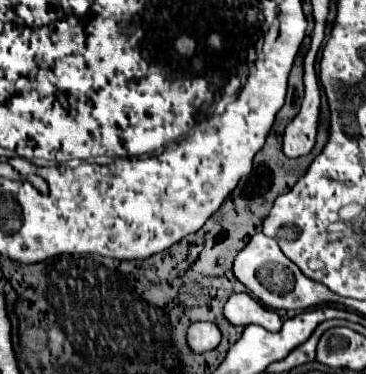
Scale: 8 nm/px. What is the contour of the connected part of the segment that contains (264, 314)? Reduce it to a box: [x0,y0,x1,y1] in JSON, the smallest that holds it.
[225,294,281,332]

